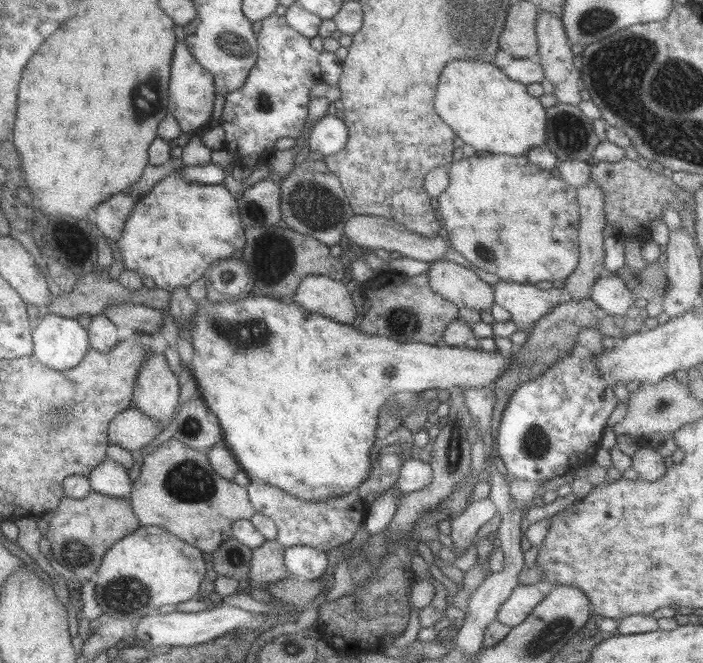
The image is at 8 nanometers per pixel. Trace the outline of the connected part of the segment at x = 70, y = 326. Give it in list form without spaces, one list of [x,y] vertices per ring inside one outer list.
[[[43,314],[33,329],[33,356],[52,370],[68,370],[80,363],[90,348],[87,328],[75,318]]]

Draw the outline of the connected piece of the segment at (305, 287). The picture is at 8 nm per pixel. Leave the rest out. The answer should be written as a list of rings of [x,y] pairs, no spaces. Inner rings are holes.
[[[306,275],[291,300],[312,314],[322,314],[342,324],[351,325],[358,316],[352,292],[330,276]]]

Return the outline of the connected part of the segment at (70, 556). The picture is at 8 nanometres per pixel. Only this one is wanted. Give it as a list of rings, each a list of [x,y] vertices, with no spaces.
[[[92,490],[81,499],[70,496],[62,498],[49,522],[46,537],[52,544],[53,556],[56,556],[54,559],[82,581],[87,581],[93,580],[109,548],[126,535],[132,534],[140,525],[130,504],[130,497],[116,498]]]

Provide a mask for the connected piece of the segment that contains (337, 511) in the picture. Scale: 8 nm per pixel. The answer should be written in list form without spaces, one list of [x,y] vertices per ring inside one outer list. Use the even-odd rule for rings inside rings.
[[[258,479],[251,481],[247,491],[257,512],[274,521],[278,530],[275,539],[285,547],[304,545],[324,552],[331,551],[340,544],[350,542],[356,536],[369,510],[369,505],[364,503],[357,490],[352,490],[344,496],[334,496],[324,502],[308,502]]]

